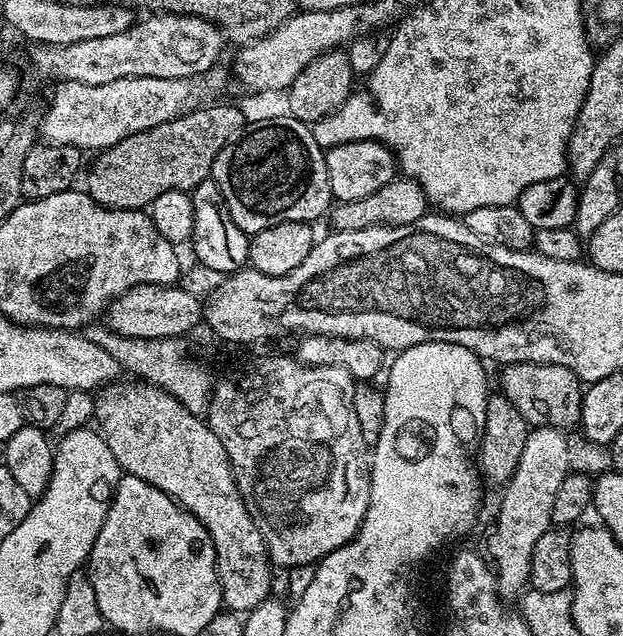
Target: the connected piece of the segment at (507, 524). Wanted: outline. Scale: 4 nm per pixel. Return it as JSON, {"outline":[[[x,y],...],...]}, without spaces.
{"outline":[[[532,427],[525,438],[525,450],[521,450],[517,470],[502,489],[503,501],[499,504],[499,517],[495,520],[495,541],[491,544],[490,556],[500,597],[518,597],[528,587],[533,546],[537,546],[537,538],[552,527],[553,498],[557,498],[561,482],[565,482],[573,468],[567,436],[568,433],[562,429]]]}

